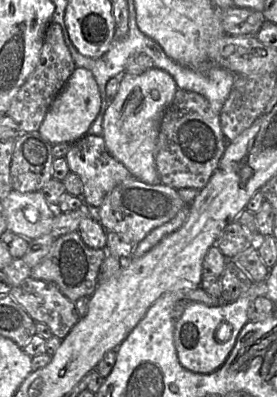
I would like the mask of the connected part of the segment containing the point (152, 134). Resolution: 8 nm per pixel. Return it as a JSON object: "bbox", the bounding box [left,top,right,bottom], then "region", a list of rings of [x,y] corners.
{"bbox":[102,68,177,184],"region":[[[151,68],[140,75],[123,73],[117,93],[104,113],[102,137],[109,154],[122,163],[134,178],[147,184],[160,184],[155,151],[161,120],[177,90],[173,77],[158,68]]]}

